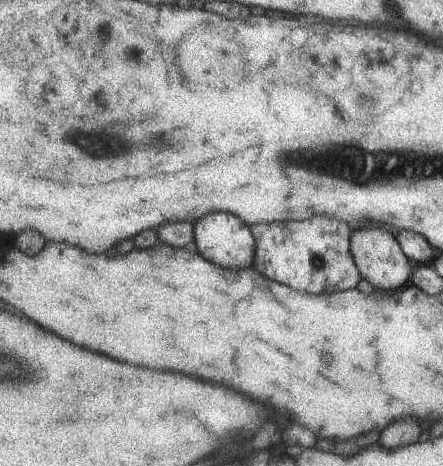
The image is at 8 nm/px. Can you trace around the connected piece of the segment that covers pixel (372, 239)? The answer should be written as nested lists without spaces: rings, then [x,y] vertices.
[[[385,228],[355,230],[351,237],[352,253],[361,274],[376,289],[395,290],[411,283],[416,264],[399,244],[398,238]]]

